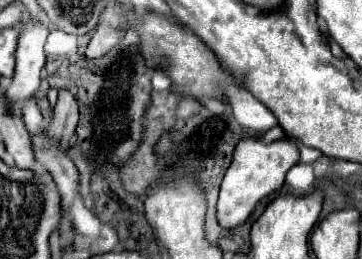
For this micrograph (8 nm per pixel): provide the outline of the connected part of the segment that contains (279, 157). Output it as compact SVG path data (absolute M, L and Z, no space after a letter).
M243 138L237 144L233 160L221 182L221 194L217 202L217 220L221 222L221 226L233 228L243 224L261 198L269 196L271 192L277 192L283 186L285 174L297 160L299 160L299 148L297 142L291 138L281 138L269 144L265 144L259 138Z

